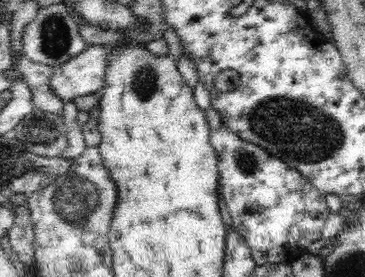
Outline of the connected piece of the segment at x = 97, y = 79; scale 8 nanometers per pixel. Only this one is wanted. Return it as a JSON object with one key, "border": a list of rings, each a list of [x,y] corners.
{"border":[[[91,45],[55,67],[49,84],[56,97],[67,104],[79,95],[98,92],[104,83],[110,52],[108,46]]]}

